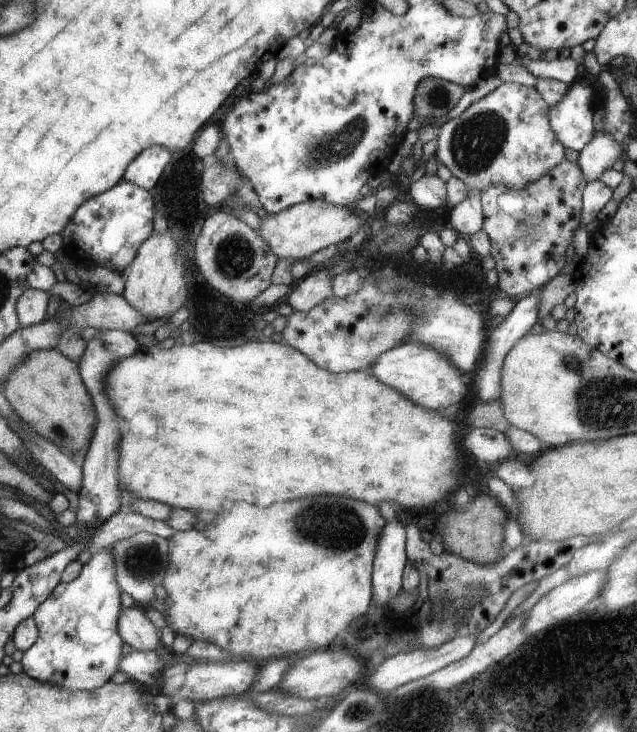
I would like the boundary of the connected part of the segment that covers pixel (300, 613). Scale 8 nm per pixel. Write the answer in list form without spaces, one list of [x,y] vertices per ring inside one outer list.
[[[338,496],[300,498],[292,502],[282,502],[282,504],[278,502],[276,506],[270,506],[270,508],[258,508],[246,502],[236,502],[232,508],[232,504],[228,502],[228,506],[224,506],[224,510],[216,513],[216,517],[208,522],[204,529],[176,531],[172,536],[168,536],[168,569],[162,582],[162,587],[167,593],[167,598],[164,599],[167,611],[167,615],[164,614],[166,626],[176,636],[192,638],[192,642],[212,642],[220,646],[232,659],[252,656],[253,661],[257,663],[265,663],[271,658],[303,655],[304,652],[320,651],[336,646],[339,633],[367,613],[368,606],[371,606],[374,594],[371,577],[374,573],[375,551],[380,534],[383,533],[384,524],[386,520],[382,518],[376,506],[348,500],[348,498],[338,498]]]

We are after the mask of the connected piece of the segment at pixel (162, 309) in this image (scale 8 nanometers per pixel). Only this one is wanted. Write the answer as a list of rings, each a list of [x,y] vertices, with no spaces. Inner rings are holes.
[[[152,232],[152,237],[140,246],[135,261],[127,267],[123,275],[126,285],[121,295],[130,306],[151,320],[171,317],[188,296],[188,282],[184,276],[186,256],[182,248],[178,250],[176,242],[178,240],[174,240],[172,232],[162,234]]]

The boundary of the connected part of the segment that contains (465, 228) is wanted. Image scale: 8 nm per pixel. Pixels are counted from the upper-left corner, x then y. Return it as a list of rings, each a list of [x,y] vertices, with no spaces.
[[[468,187],[468,194],[457,206],[450,208],[449,227],[462,237],[481,234],[483,228],[483,214],[481,206],[481,192]]]

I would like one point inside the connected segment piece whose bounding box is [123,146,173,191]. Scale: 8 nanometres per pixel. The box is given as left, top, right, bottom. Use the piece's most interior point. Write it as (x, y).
(145, 171)

